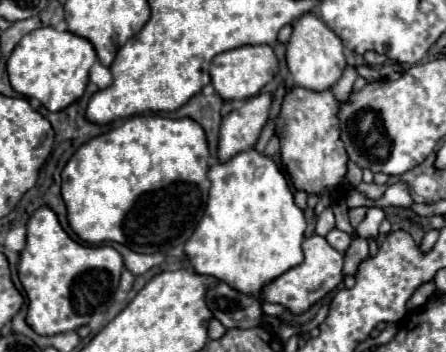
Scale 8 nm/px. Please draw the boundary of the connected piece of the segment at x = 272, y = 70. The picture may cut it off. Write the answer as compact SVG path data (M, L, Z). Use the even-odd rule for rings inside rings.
M243 45L225 53L219 53L211 61L211 85L227 101L239 101L255 97L279 71L277 57L269 45Z

